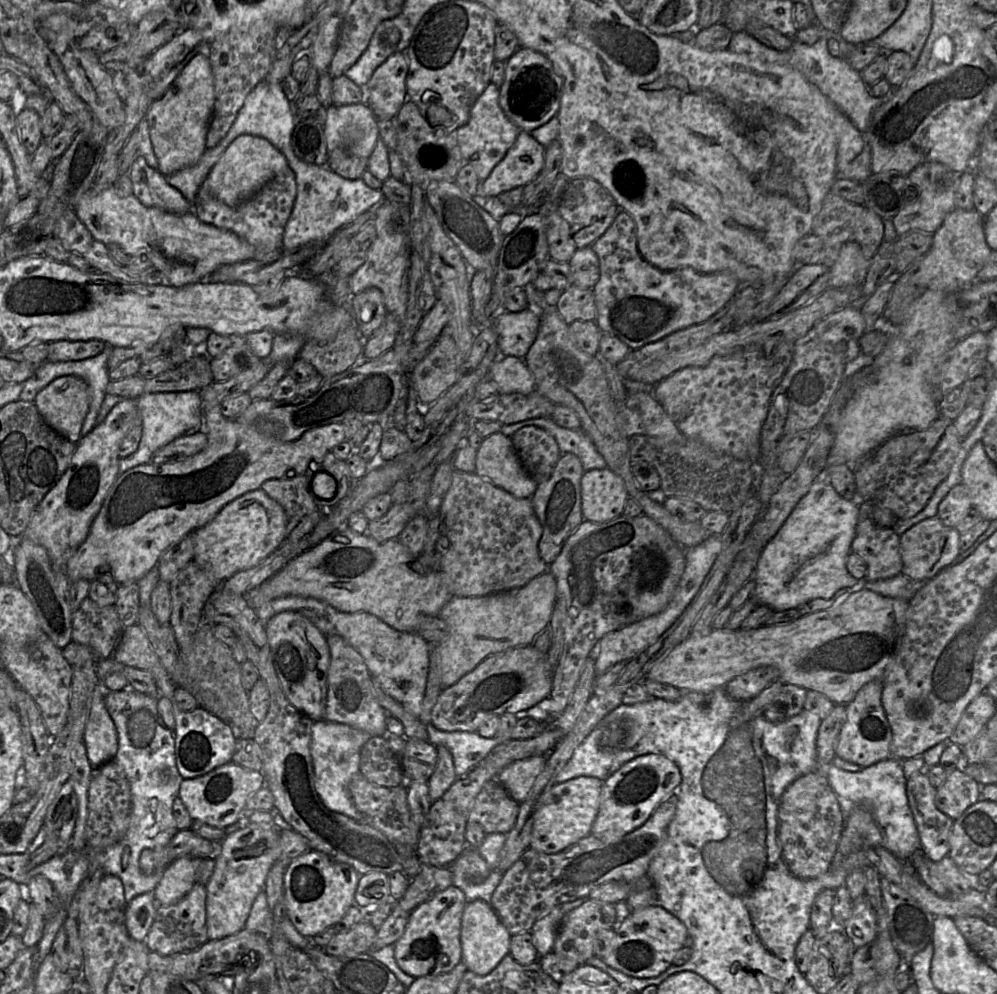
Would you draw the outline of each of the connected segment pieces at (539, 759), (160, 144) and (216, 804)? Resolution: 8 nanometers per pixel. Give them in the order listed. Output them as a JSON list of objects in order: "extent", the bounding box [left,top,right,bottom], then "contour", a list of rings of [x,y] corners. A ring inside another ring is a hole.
[{"extent":[497,755,547,803],"contour":[[[547,755],[532,756],[513,762],[497,776],[498,782],[512,799],[522,803],[528,797],[536,778],[543,771]]]},{"extent":[146,49,215,176],"contour":[[[209,49],[195,55],[181,70],[165,94],[155,100],[146,114],[158,171],[169,176],[195,165],[206,149],[206,136],[215,104],[214,75]]]},{"extent":[178,761,265,829],"contour":[[[231,761],[202,776],[182,780],[178,798],[183,802],[193,821],[225,829],[239,822],[250,796],[265,785],[262,772],[247,770]]]}]

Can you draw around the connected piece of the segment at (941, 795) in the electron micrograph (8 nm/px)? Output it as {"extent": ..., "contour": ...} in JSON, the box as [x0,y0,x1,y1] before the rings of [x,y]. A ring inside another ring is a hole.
{"extent":[936,769,981,820],"contour":[[[959,769],[948,773],[946,781],[936,790],[937,808],[952,820],[981,798],[981,785]]]}

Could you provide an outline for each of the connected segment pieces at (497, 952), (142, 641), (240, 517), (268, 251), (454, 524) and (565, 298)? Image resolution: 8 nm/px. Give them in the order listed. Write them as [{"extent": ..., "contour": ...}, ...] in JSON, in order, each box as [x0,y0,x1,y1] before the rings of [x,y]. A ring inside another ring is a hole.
[{"extent":[461,899,511,976],"contour":[[[481,899],[467,902],[462,916],[461,947],[462,962],[469,971],[480,976],[489,974],[509,954],[511,938],[490,903]]]},{"extent":[112,624,177,699],"contour":[[[135,624],[124,629],[112,656],[127,666],[148,671],[155,679],[159,697],[172,699],[177,687],[139,625]]]},{"extent":[193,488,288,582],"contour":[[[261,488],[245,493],[225,505],[212,521],[194,532],[193,562],[201,567],[216,581],[224,582],[238,572],[259,565],[264,559],[274,553],[286,537],[288,517],[283,507]]]},{"extent":[194,165,296,262],"contour":[[[289,165],[279,175],[264,184],[253,196],[233,207],[217,199],[204,188],[202,183],[194,204],[194,212],[200,221],[234,232],[246,240],[255,249],[254,260],[273,262],[284,251],[284,231],[296,200],[296,188],[296,176]]]},{"extent":[440,468,548,597],"contour":[[[454,468],[440,515],[442,532],[449,541],[440,573],[452,596],[483,597],[518,589],[548,571],[538,549],[543,529],[530,498],[515,498],[475,473]]]},{"extent":[555,286,597,325],"contour":[[[570,286],[562,291],[555,310],[568,325],[577,320],[595,322],[597,309],[593,290]]]}]

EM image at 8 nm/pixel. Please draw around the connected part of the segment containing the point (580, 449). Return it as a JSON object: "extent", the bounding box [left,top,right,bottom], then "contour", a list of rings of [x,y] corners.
{"extent":[500,418,606,471],"contour":[[[533,418],[514,424],[502,425],[500,433],[511,438],[516,431],[526,426],[538,427],[552,435],[561,453],[576,455],[580,459],[584,471],[606,468],[605,459],[598,452],[595,444],[585,431],[563,428],[551,418]]]}

